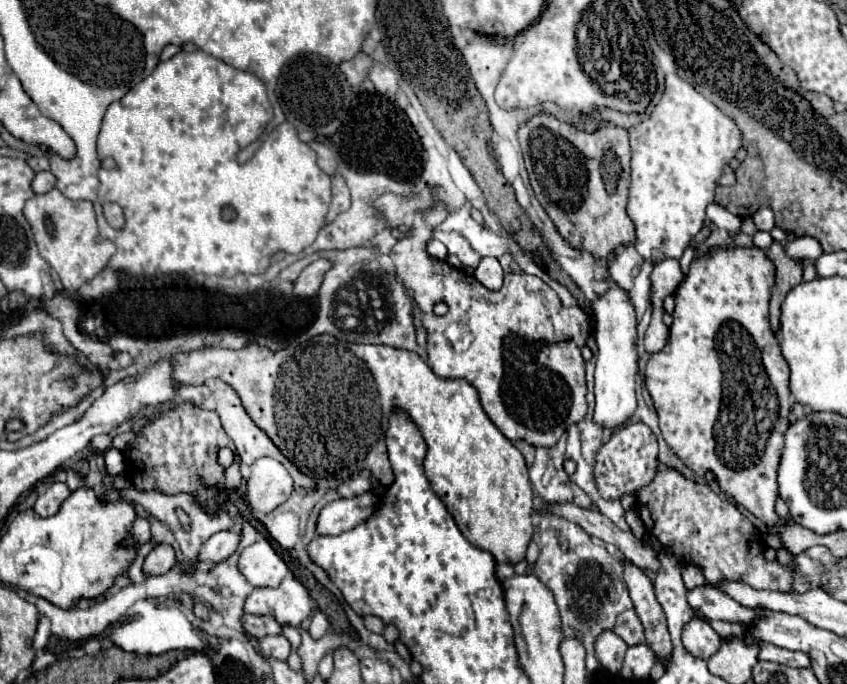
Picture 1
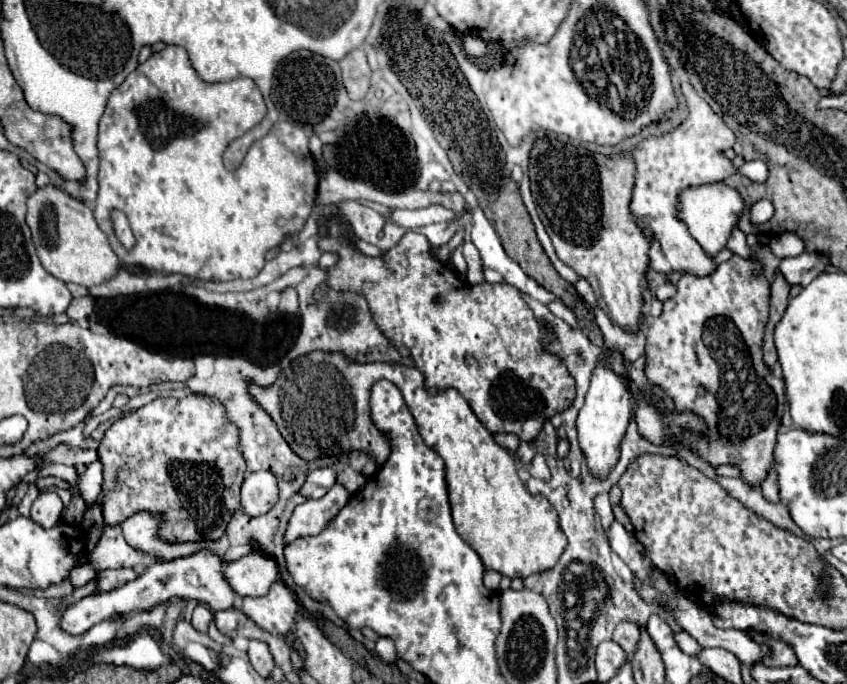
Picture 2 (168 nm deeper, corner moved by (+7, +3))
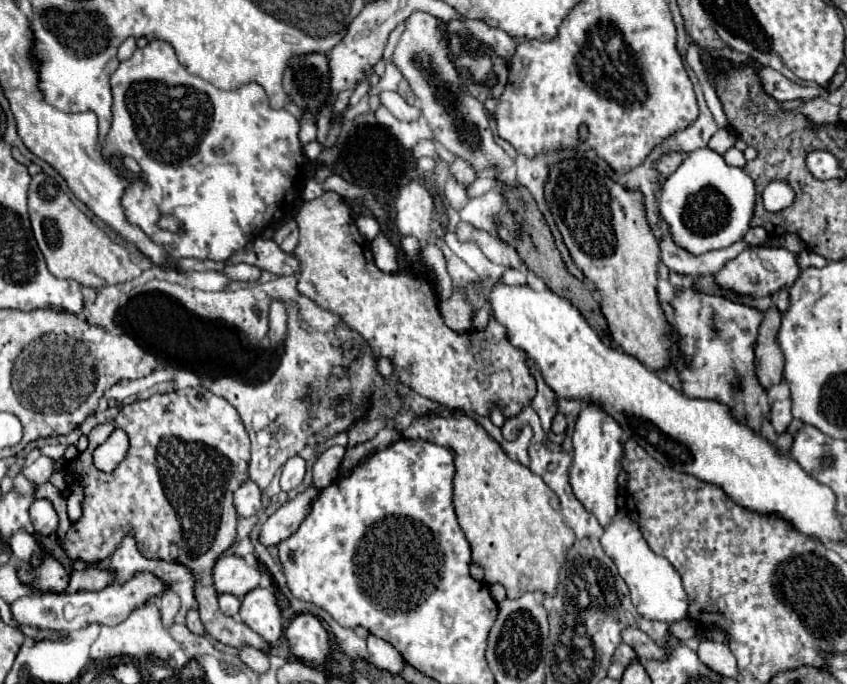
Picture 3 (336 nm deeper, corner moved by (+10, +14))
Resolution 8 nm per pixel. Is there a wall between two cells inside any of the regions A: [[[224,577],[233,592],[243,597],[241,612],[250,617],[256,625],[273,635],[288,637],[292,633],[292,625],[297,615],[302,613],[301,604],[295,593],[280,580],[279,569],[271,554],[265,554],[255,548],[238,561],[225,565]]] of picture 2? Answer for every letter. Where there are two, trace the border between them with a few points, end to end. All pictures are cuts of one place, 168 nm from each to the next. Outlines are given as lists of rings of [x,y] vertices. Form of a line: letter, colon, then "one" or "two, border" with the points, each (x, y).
A: two, border (279, 579), (262, 596), (243, 597)

